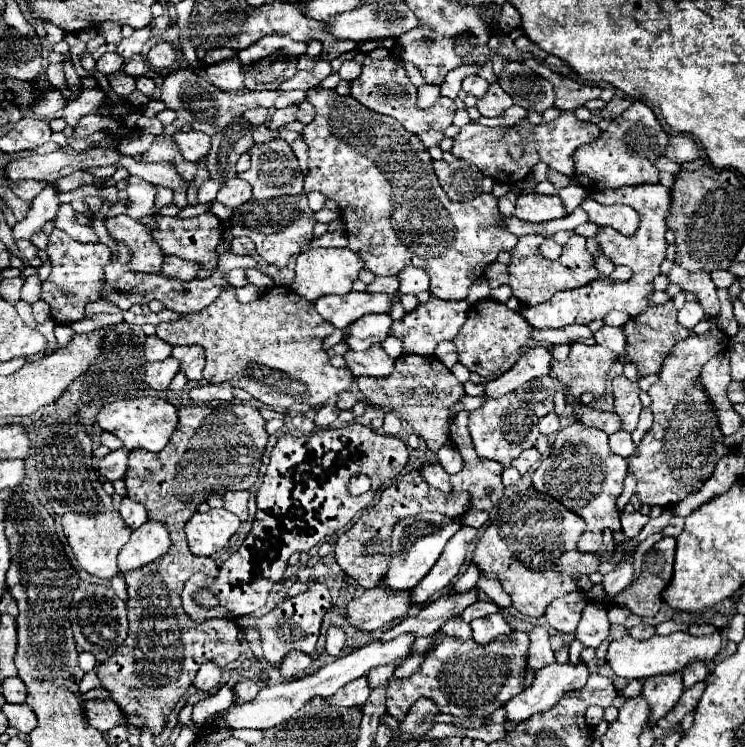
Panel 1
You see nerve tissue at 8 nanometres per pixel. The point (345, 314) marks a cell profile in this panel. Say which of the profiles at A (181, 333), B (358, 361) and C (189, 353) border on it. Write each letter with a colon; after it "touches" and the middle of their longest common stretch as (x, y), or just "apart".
A: touches (323, 317)
B: apart
C: apart

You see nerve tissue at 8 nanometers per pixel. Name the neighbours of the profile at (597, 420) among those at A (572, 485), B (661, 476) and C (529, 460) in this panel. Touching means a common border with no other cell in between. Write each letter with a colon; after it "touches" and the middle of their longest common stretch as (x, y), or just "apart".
A: touches (593, 427)
B: apart
C: apart

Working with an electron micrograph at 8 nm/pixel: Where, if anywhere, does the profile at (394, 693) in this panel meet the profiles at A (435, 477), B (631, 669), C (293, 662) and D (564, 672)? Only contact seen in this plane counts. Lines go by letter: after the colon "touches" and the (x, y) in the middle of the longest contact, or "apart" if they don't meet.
A: apart
B: apart
C: apart
D: touches (514, 696)

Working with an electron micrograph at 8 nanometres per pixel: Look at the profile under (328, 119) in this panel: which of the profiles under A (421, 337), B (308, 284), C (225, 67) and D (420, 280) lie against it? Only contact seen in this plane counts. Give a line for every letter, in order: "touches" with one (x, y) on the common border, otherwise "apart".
A: touches (446, 299)
B: touches (358, 256)
C: apart
D: touches (421, 268)

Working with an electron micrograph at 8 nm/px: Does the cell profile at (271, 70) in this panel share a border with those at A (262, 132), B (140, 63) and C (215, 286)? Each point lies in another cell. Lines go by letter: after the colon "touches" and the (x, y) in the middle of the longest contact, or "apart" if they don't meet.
A: apart
B: apart
C: apart

